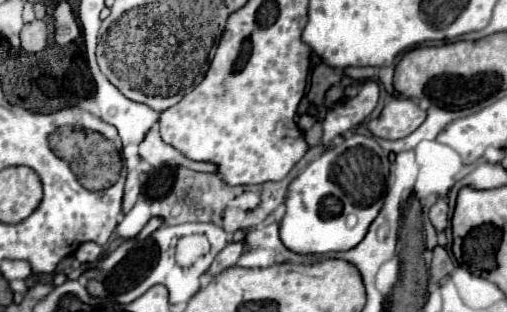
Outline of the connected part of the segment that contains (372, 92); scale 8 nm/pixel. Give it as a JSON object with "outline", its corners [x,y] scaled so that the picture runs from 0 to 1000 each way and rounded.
{"outline":[[[726,256],[712,269],[710,304],[682,317],[675,337],[663,337],[663,349],[651,349],[639,375],[635,465],[647,471],[643,458],[655,458],[659,439],[667,439],[679,420],[698,413],[706,394],[714,394],[742,349],[748,298],[744,263]]]}

